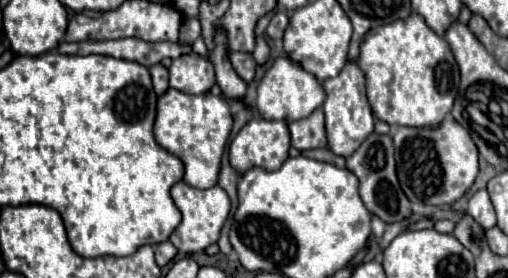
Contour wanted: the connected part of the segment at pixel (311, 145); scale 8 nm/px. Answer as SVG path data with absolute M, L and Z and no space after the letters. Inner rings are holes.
M315 109L309 117L289 123L289 133L291 133L291 147L299 151L325 147L327 137L325 137L323 109Z

